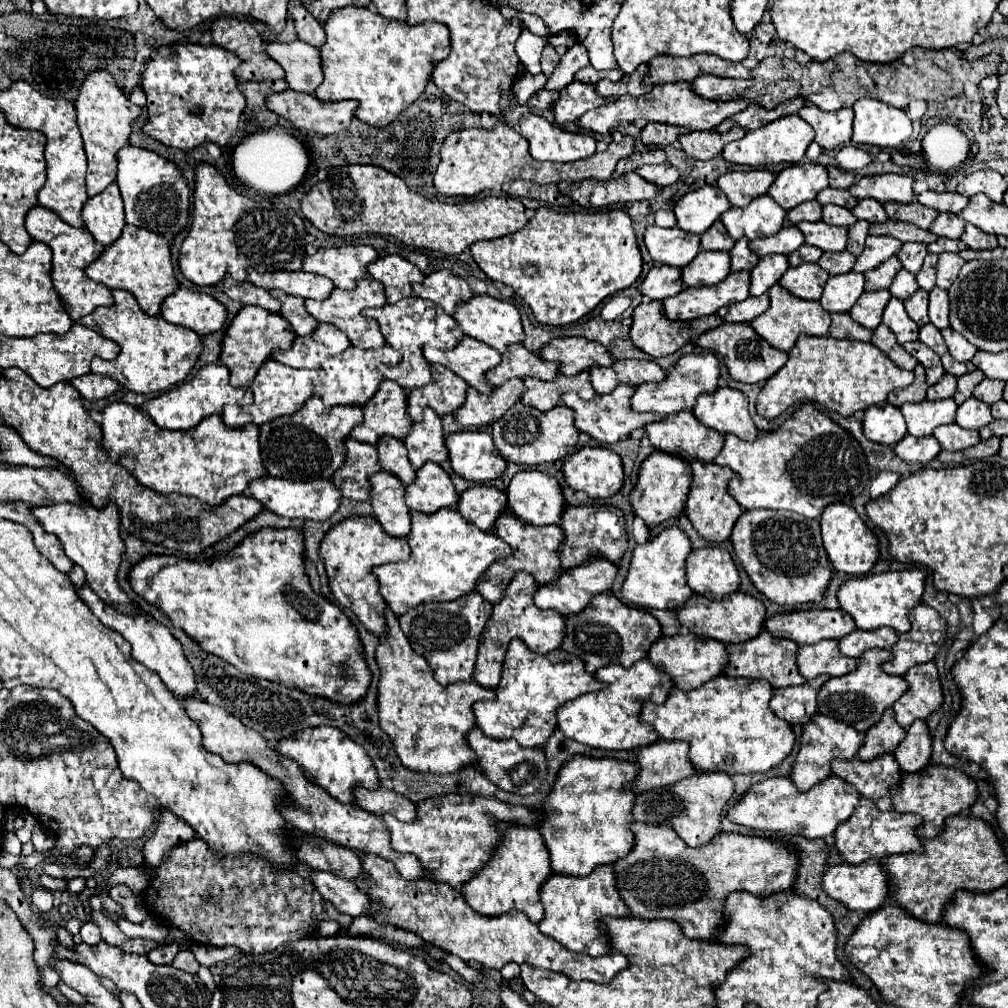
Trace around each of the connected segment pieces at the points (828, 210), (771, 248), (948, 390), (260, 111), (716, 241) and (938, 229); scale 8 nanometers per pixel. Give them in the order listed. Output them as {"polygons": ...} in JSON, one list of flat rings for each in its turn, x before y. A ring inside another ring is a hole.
{"polygons":[[[832,204,822,208,822,220,824,220,826,224,844,226,844,228,850,228,850,226,856,222,856,218,852,216,850,210,846,210,846,208,842,208,842,206,832,206]],[[790,226,790,228,782,228,780,232,776,232,772,236,752,240,750,250,754,254,758,254,760,258,766,254,776,254,776,252,788,256,790,252,798,250,802,244,804,244,804,234,796,226]],[[944,374,942,380,934,386,928,388,928,400,942,400,942,398,952,398,956,392,956,376]],[[242,82,238,88,246,98,246,118,256,122,260,128,276,126,278,116,266,108,266,96,272,92,272,82]],[[716,220,716,224,712,224,712,228,708,228,708,232,702,234,702,242,700,242,702,250,730,250,734,246,734,240,728,236,724,224,720,220]],[[938,214,938,218,930,224,930,232,946,238,960,238,966,222,956,214]]]}

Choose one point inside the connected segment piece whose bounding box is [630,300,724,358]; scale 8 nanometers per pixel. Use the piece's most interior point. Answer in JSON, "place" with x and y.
{"place":[652,332]}

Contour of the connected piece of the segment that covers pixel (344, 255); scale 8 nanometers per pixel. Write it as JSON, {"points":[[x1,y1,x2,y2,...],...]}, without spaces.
{"points":[[340,246,320,248,304,260,302,270,330,278,338,288,352,290,366,276,366,266,378,258,372,246]]}

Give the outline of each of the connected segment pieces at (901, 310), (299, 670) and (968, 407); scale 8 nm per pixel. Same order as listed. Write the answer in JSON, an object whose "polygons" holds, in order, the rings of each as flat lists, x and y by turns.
{"polygons":[[[890,298,888,306,884,308,882,322,896,334,896,340,898,340,900,344,918,340,918,326,916,326,916,322,908,316,904,304,902,304,898,298]],[[262,528,244,538,232,554,210,562,190,562,170,556,148,556,130,572,130,584,136,594,160,608,176,628,184,630,206,652,220,656,240,672,300,688,310,696,324,696,336,704,360,702,372,682,372,672,364,660,362,642,348,616,316,594,304,570,304,536,300,528]],[[968,398,964,404,958,406,958,414,956,414,956,424,962,428,982,428,986,424,990,424,994,418,990,414,990,406,984,404,982,400,976,398]]]}

